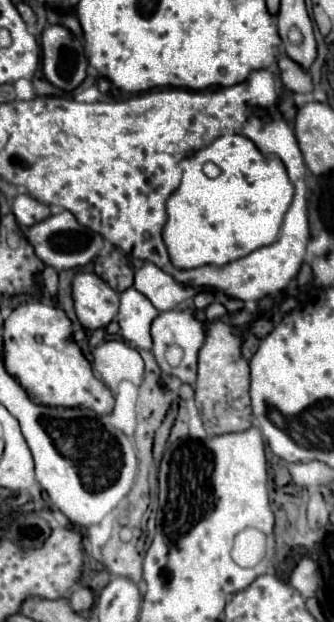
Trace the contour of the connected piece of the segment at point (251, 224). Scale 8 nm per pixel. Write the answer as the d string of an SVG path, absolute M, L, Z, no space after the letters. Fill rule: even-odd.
M235 133L219 137L199 151L181 161L181 185L167 199L163 241L167 245L171 263L177 269L225 265L249 255L259 247L271 245L293 199L293 185L283 163L277 157L259 153L255 143L247 137ZM199 151L241 151L241 161L221 153L221 157L217 157L221 175L207 179L203 173L203 159L197 159Z

